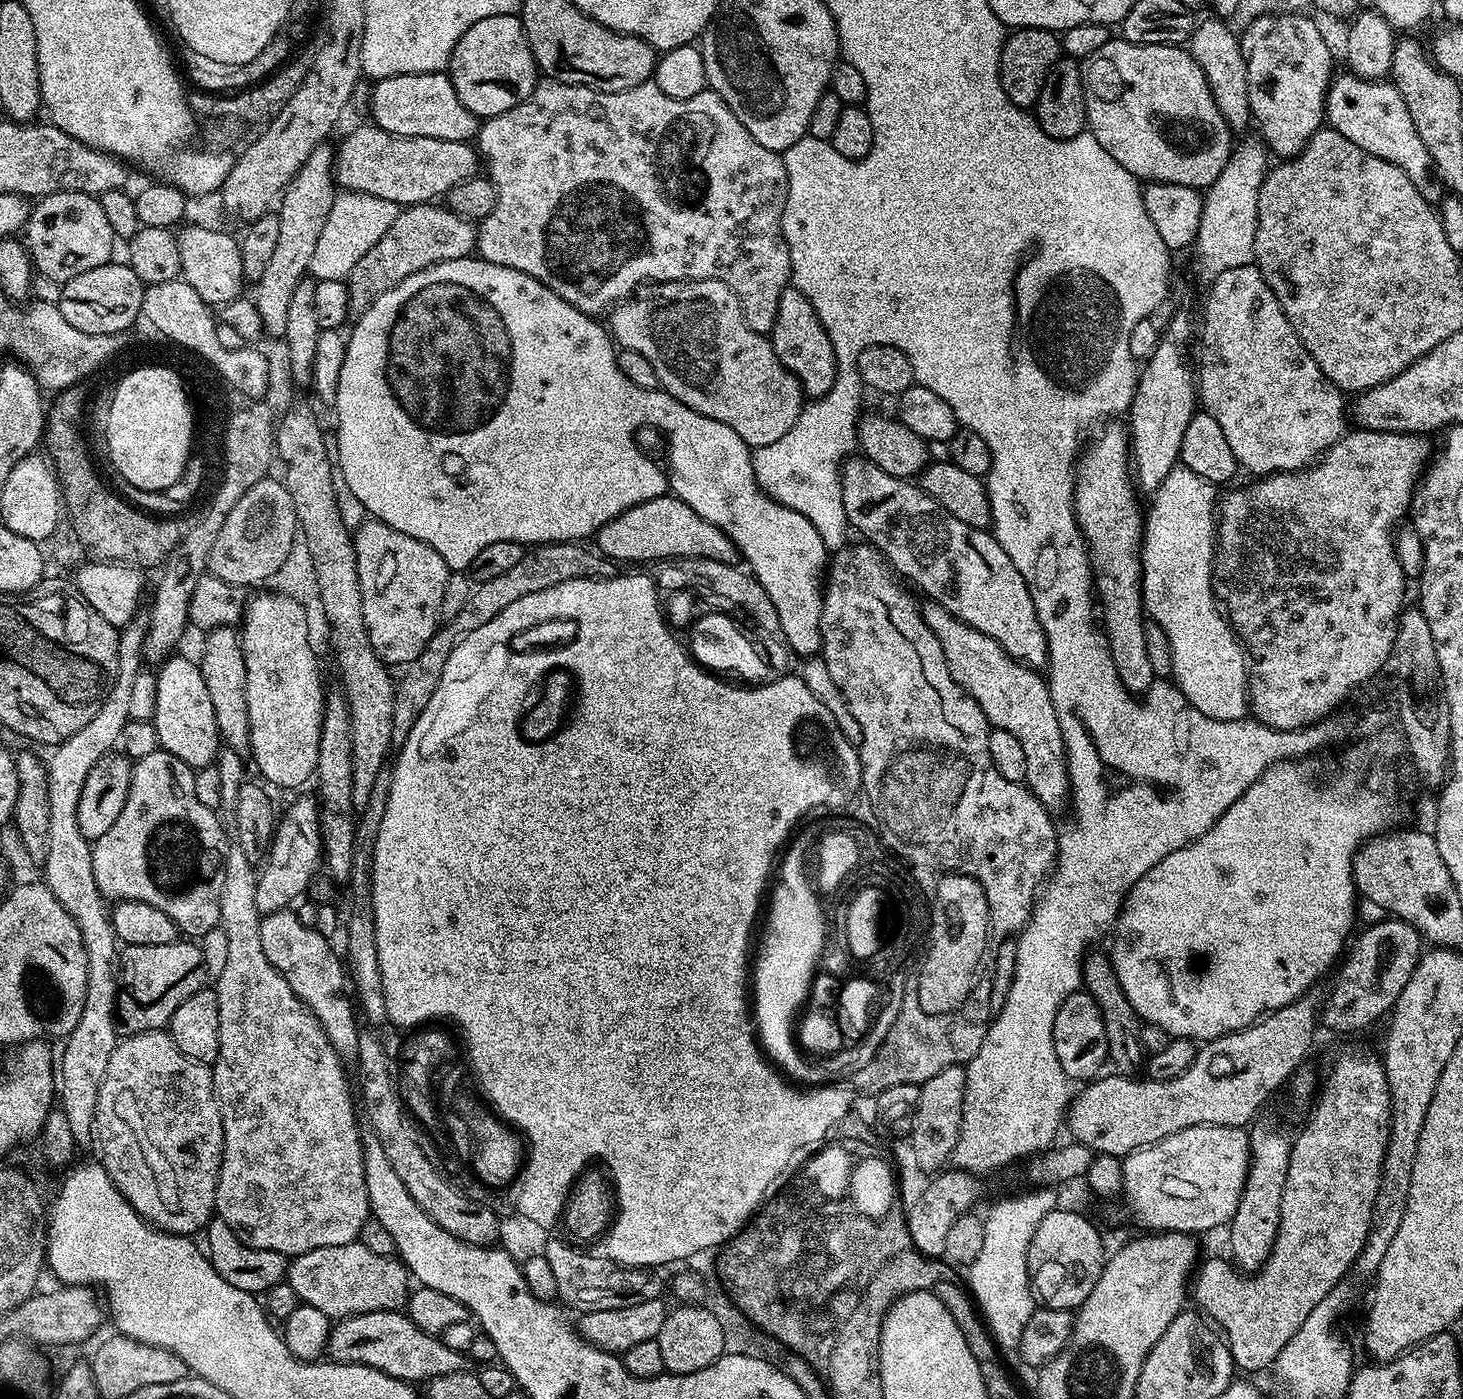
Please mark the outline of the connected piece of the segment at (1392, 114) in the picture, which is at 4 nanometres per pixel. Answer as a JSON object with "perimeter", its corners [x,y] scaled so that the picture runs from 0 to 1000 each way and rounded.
{"perimeter":[[[923,53],[918,54],[914,54],[911,56],[910,61],[908,62],[908,69],[905,74],[907,88],[913,94],[917,96],[917,99],[923,99],[923,102],[925,102],[925,104],[956,119],[956,122],[958,122],[961,124],[961,127],[964,127],[964,130],[967,130],[968,134],[976,136],[979,129],[980,132],[977,107],[975,107],[972,99],[969,99],[969,93],[967,93],[967,84],[964,84],[964,79],[961,79],[961,73],[958,73],[958,67],[956,67],[954,61],[948,56],[932,57]]]}

